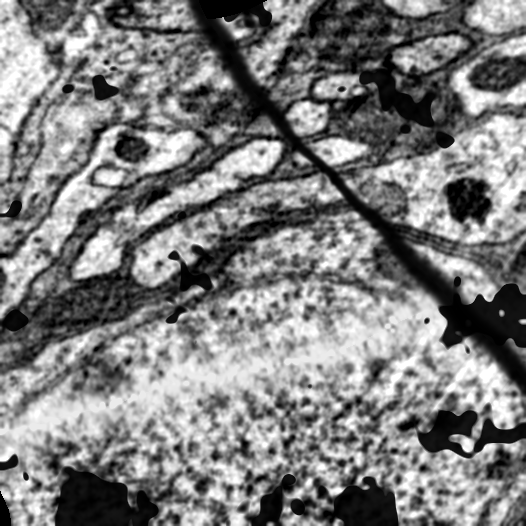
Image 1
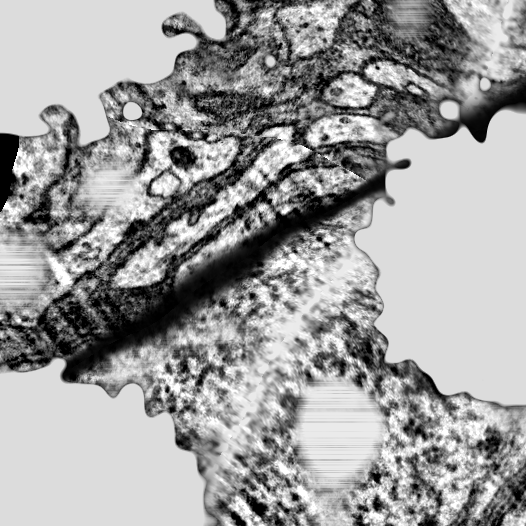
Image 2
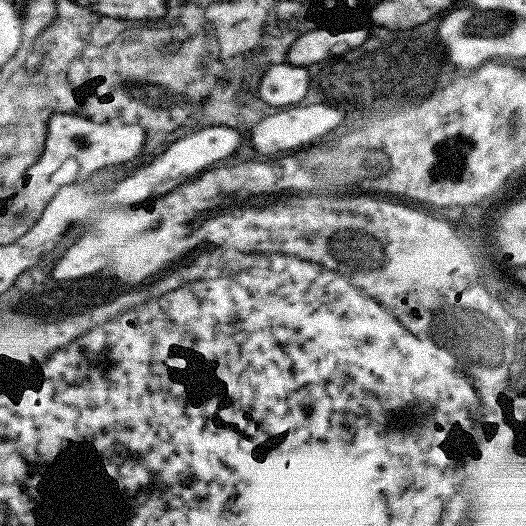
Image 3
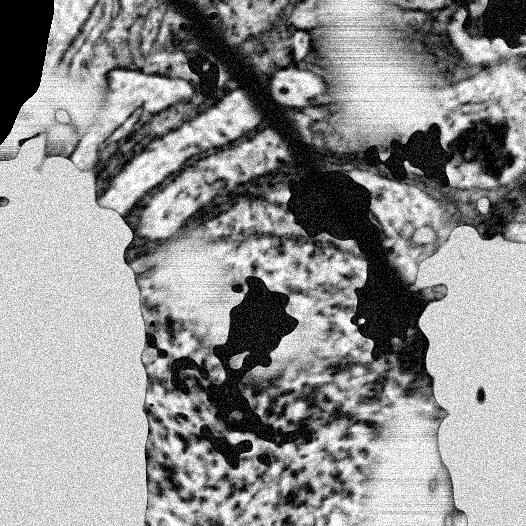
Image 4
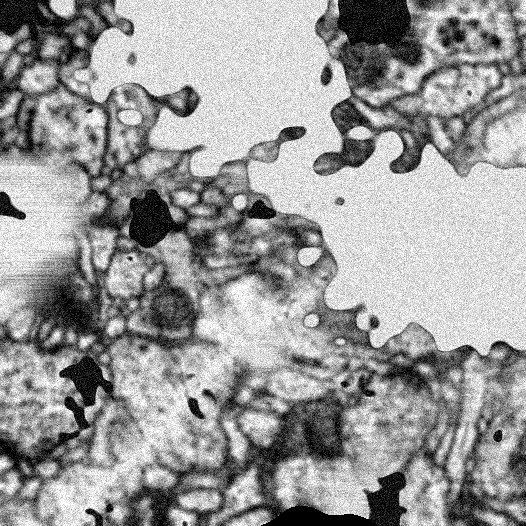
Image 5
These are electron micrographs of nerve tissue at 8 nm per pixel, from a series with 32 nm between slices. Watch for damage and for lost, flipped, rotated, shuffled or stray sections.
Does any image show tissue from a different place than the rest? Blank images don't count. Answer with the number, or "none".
5

